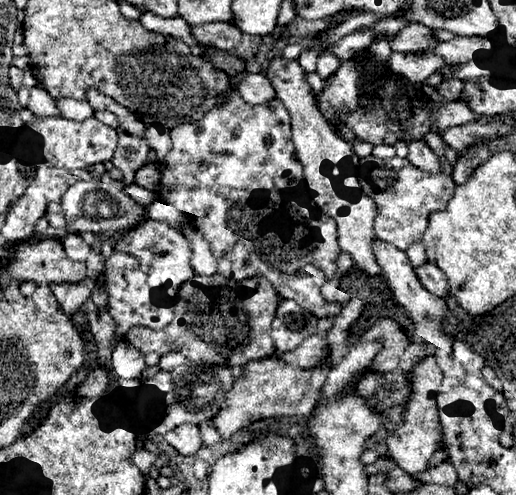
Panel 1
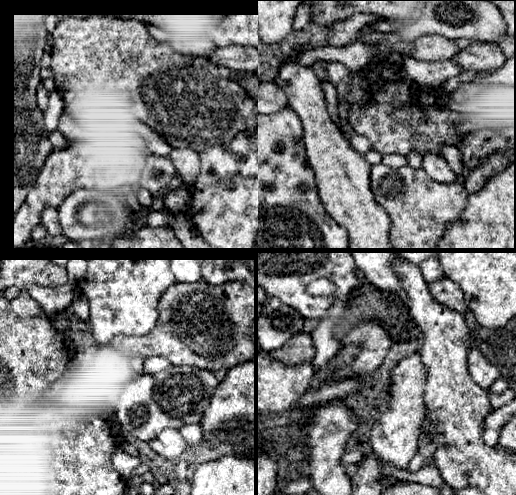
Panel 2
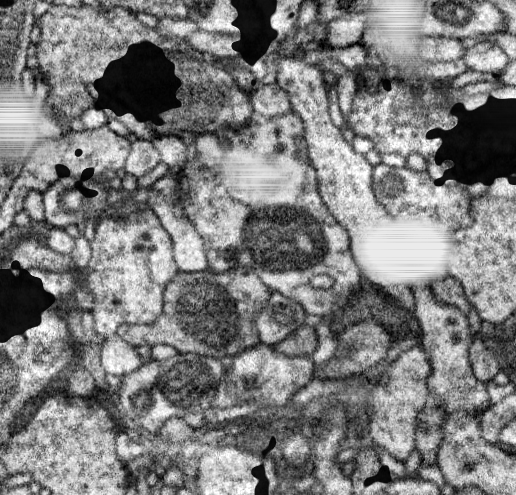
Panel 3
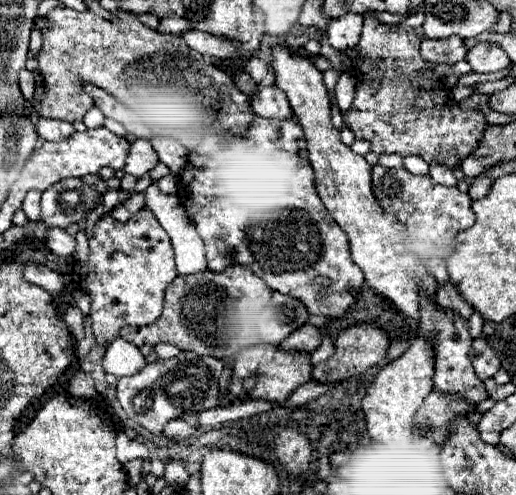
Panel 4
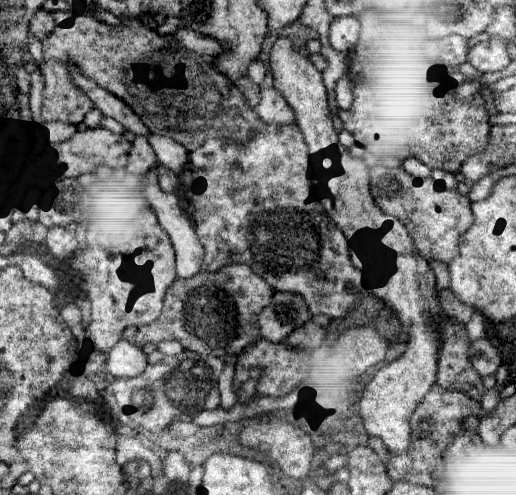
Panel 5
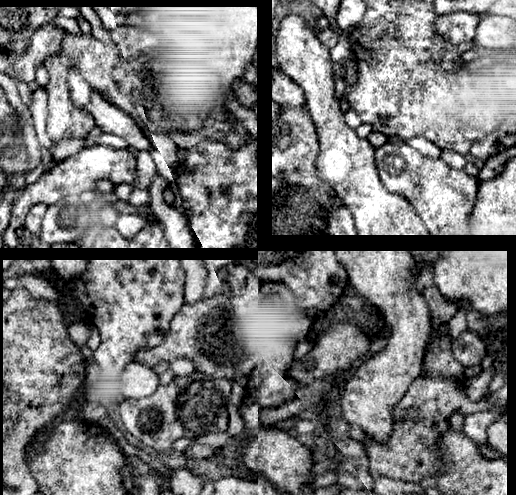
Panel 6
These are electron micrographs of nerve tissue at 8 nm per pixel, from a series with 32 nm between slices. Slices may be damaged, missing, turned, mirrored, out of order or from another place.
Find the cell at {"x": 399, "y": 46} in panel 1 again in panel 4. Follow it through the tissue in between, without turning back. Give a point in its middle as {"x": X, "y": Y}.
{"x": 452, "y": 50}

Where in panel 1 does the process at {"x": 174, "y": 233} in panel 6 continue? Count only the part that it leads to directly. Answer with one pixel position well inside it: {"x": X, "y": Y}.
{"x": 204, "y": 264}

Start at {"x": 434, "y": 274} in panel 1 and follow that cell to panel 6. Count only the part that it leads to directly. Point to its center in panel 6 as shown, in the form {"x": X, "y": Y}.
{"x": 442, "y": 310}

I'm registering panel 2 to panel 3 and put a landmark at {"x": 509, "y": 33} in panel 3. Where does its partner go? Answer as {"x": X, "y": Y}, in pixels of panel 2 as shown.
{"x": 507, "y": 33}

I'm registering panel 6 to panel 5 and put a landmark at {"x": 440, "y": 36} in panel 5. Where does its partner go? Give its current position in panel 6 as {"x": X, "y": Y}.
{"x": 448, "y": 14}

